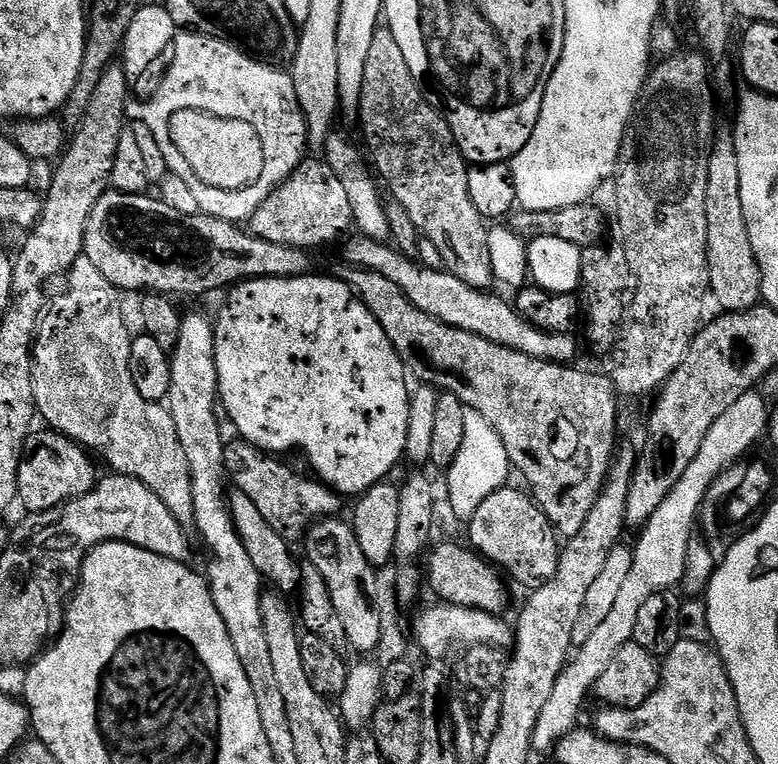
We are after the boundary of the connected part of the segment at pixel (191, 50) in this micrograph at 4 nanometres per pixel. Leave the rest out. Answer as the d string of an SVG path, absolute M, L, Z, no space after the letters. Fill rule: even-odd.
M184 30L177 35L160 84L156 92L147 97L145 104L148 105L144 108L142 119L162 150L168 171L185 180L198 201L201 213L206 216L233 222L251 221L258 206L262 206L273 190L300 167L306 156L304 150L309 147L308 126L291 75L283 67L261 62L225 40L204 36L201 32ZM194 108L208 108L218 112L224 122L238 122L254 132L260 146L262 166L256 182L242 194L224 194L200 184L186 168L182 156L172 148L174 142L168 142L172 136L172 120L168 118L176 118L178 114Z

